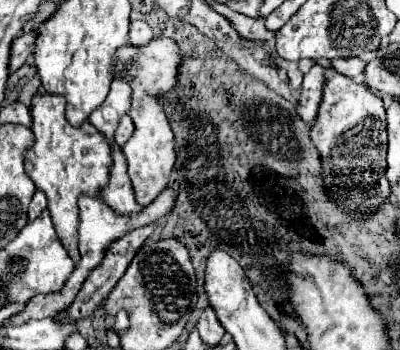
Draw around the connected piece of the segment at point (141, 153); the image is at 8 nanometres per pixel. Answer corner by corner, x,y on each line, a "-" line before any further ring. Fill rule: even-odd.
154,36
146,46
132,46
124,44
116,52
114,60
114,76
122,74
126,68
130,70
128,84
132,86
132,106
128,110
128,116
134,122
134,136
122,146
122,152
128,160
128,176
134,188
136,202
140,206
150,204
162,188
168,186
174,162
176,162
176,150
174,150
174,134
170,128
170,120
160,104
160,100
178,86
178,68
182,64
182,52
178,52
178,44
172,38

